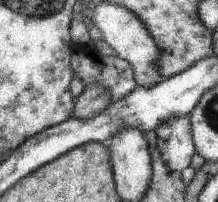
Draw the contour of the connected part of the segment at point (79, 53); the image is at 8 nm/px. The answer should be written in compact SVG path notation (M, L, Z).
M72 44L69 67L72 76L79 78L84 88L104 89L110 104L122 100L136 88L131 68L125 60L116 56L103 57L90 46Z

